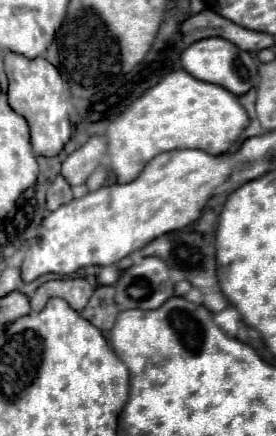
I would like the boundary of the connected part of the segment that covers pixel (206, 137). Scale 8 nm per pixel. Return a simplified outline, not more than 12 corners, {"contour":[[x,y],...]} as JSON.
{"contour":[[170,72],[108,126],[132,182],[160,152],[222,156],[248,114],[232,92]]}

